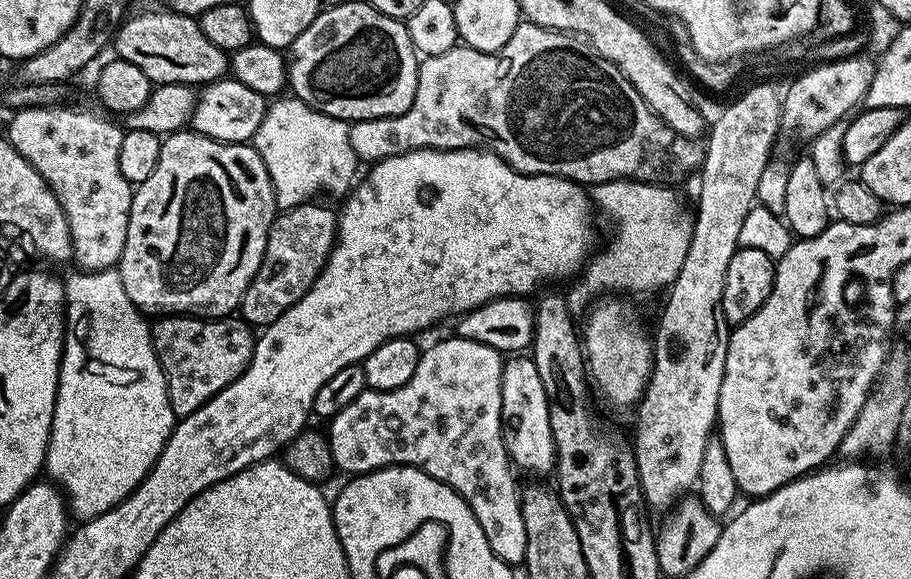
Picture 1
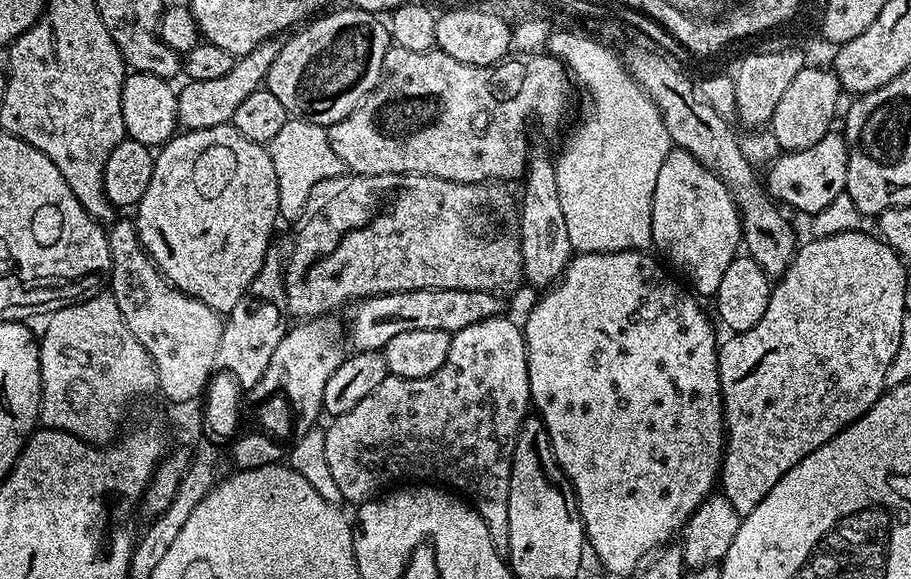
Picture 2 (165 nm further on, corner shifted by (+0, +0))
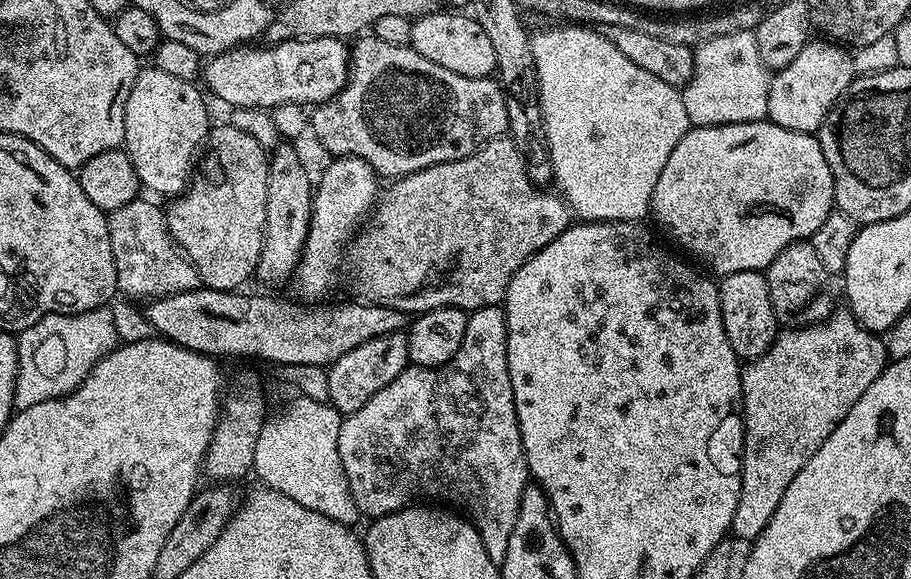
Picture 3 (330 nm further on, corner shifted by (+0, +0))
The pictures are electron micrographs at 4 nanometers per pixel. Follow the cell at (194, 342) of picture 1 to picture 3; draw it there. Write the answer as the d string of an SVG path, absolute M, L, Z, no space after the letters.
M137 198L126 202L126 206L118 206L118 210L107 213L108 229L110 230L110 250L114 254L114 270L116 271L116 287L121 293L133 296L136 300L147 302L163 296L173 296L189 292L201 287L200 275L188 257L176 245L176 240L168 229L168 217L163 207L155 204L157 201Z

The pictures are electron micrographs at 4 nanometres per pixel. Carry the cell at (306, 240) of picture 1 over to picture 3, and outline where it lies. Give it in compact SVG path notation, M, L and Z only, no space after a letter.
M510 138L491 140L466 158L423 168L389 184L346 249L346 276L352 279L353 297L359 303L381 304L405 314L435 308L475 310L503 305L514 274L574 220L563 195L536 185L526 174L526 162Z

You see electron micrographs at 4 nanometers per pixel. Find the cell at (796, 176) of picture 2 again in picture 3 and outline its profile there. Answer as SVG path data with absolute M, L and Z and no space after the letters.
M767 118L705 128L692 126L662 166L650 216L678 247L689 252L693 261L701 260L709 273L723 278L742 270L767 270L786 246L811 238L834 211L833 194L832 171L813 133L783 129Z

